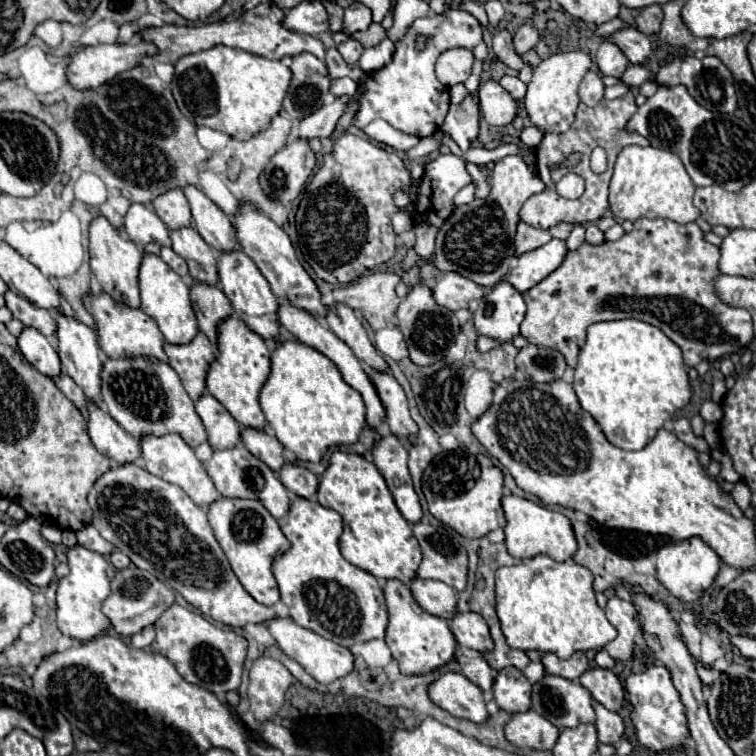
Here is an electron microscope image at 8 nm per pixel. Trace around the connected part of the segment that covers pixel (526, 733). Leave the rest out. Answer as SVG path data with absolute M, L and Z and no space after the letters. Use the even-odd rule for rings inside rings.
M529 710L523 714L513 714L511 722L505 726L507 740L519 748L551 750L557 744L559 728L545 720L541 714Z

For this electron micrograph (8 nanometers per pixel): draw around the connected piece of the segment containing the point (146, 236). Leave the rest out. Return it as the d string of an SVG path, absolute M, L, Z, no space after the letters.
M133 204L125 216L125 230L137 246L157 242L159 246L169 244L169 228L147 204Z

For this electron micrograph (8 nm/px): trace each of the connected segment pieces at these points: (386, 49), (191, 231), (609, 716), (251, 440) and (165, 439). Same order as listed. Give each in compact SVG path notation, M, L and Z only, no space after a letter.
M385 38L379 46L373 46L373 48L367 48L363 54L361 54L361 58L359 58L359 68L363 70L363 72L375 72L375 70L379 70L379 68L383 68L385 64L389 64L389 60L391 60L391 56L393 56L393 48L395 48L395 44L389 40L389 38Z
M195 228L173 230L171 240L173 250L189 264L189 274L193 280L205 280L205 284L219 284L217 256Z
M593 702L593 708L595 708L595 714L597 714L595 728L599 732L599 742L601 744L617 744L617 742L621 742L623 732L625 732L623 718L617 712L607 710L599 702Z
M245 428L241 432L241 438L243 438L245 448L253 456L257 456L259 460L263 460L269 468L273 468L273 472L281 470L281 464L285 464L285 458L283 458L285 446L273 434L267 434L265 430Z
M165 434L161 438L157 438L157 436L145 436L145 438L141 438L141 450L143 450L141 460L143 460L145 470L151 472L151 474L155 474L155 476L159 476L165 482L181 486L195 504L207 508L209 504L213 504L213 500L221 498L221 494L215 490L213 482L209 480L203 464L195 458L193 448L187 446L181 436L177 436L177 434Z

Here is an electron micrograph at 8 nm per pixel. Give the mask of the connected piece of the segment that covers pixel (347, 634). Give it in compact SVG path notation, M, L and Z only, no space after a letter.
M295 498L287 518L281 522L281 530L287 536L287 540L291 542L291 548L285 554L281 554L279 558L275 558L273 574L275 574L275 580L277 580L279 590L281 590L281 600L289 606L291 618L299 626L313 630L319 636L333 640L339 646L347 646L347 648L357 644L357 642L385 638L387 606L385 606L385 598L383 598L383 590L379 586L379 580L375 576L371 576L369 572L347 562L341 556L341 552L337 550L339 536L343 532L341 516L335 510L323 508L321 504L317 504L313 500Z

